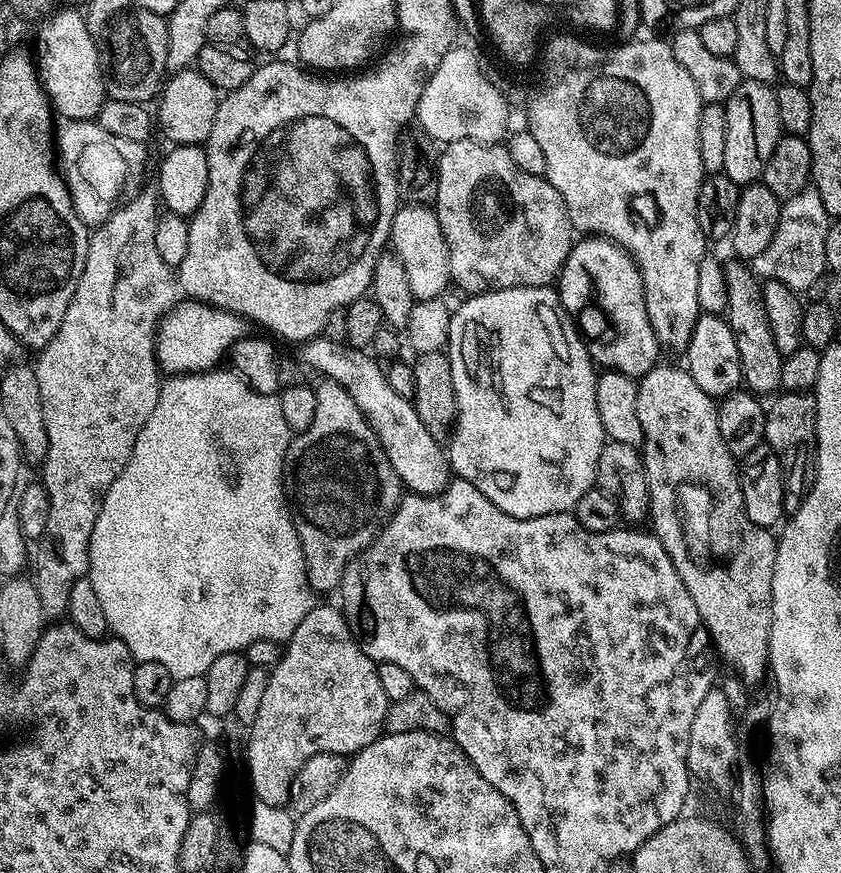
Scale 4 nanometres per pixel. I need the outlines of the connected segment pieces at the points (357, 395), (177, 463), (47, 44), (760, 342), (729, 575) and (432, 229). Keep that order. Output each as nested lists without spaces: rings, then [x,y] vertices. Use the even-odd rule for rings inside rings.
[[[323,334],[301,348],[304,349],[299,359],[305,365],[308,363],[321,372],[321,377],[341,384],[354,398],[354,402],[358,402],[358,410],[362,410],[374,434],[378,434],[382,450],[386,450],[386,458],[390,458],[390,466],[394,466],[394,474],[398,474],[401,485],[409,493],[418,496],[441,495],[454,476],[445,445],[436,440],[430,430],[426,430],[421,409],[417,405],[415,408],[409,397],[398,394],[398,390],[390,386],[385,365],[380,365],[371,356],[371,351],[354,348],[342,340],[330,340]]]
[[[220,371],[172,374],[161,383],[158,406],[154,406],[154,414],[146,418],[146,426],[142,426],[138,442],[134,442],[134,454],[122,474],[118,474],[114,486],[110,486],[102,502],[102,510],[98,510],[94,534],[90,534],[90,562],[86,578],[102,602],[111,635],[126,642],[133,661],[162,662],[162,666],[170,670],[173,680],[204,677],[218,654],[247,650],[254,642],[258,642],[258,638],[286,642],[294,630],[298,630],[298,622],[302,622],[302,618],[306,618],[314,606],[307,560],[296,529],[294,512],[286,495],[288,448],[292,445],[294,433],[282,414],[282,402],[279,395],[267,396],[255,392],[247,380],[235,371]]]
[[[68,8],[65,12],[53,11],[47,18],[39,21],[40,29],[36,32],[36,52],[38,57],[38,71],[40,82],[44,85],[50,103],[61,117],[67,120],[93,120],[99,117],[106,99],[106,72],[100,62],[100,51],[96,49],[94,38],[88,29],[88,21],[74,9]]]
[[[739,258],[725,263],[724,278],[726,280],[726,306],[723,315],[726,317],[730,330],[734,334],[734,342],[738,346],[738,362],[740,374],[747,391],[753,394],[760,392],[775,393],[780,385],[780,366],[782,357],[778,346],[770,334],[769,323],[761,302],[761,285],[751,267]]]
[[[657,363],[656,367],[651,368],[646,375],[639,377],[636,385],[636,409],[638,410],[638,422],[642,426],[642,438],[644,439],[642,459],[646,482],[648,483],[648,516],[650,521],[652,520],[650,528],[660,540],[664,549],[668,551],[668,556],[672,560],[678,578],[684,583],[694,606],[698,610],[700,623],[708,634],[715,655],[717,652],[733,668],[729,669],[745,685],[751,686],[751,684],[758,683],[763,676],[765,679],[766,669],[768,668],[768,634],[772,625],[772,567],[776,557],[777,537],[769,529],[759,528],[757,524],[750,522],[750,518],[744,513],[744,506],[740,503],[739,495],[736,493],[738,488],[738,464],[730,454],[730,450],[726,450],[726,446],[722,442],[722,434],[718,434],[717,401],[706,395],[702,390],[698,390],[698,382],[694,382],[694,378],[690,378],[687,367],[675,368],[672,364],[664,363]]]
[[[409,204],[397,208],[392,223],[391,247],[404,259],[406,274],[410,277],[410,290],[417,300],[434,300],[445,295],[452,280],[450,258],[442,226],[436,217],[435,207],[426,204]]]

